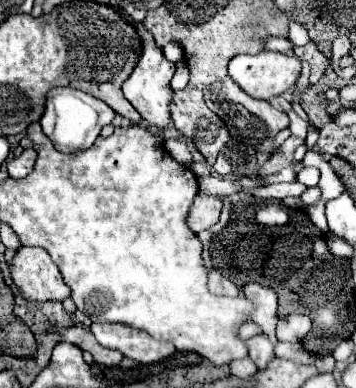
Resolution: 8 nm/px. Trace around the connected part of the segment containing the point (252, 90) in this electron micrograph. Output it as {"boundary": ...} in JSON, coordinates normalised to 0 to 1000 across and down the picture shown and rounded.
{"boundary":[[[736,129],[725,139],[669,139],[646,155],[640,165],[640,196],[652,206],[669,211],[669,222],[702,242],[708,253],[736,253],[736,258],[758,258],[764,247],[787,247],[803,232],[815,232],[826,222],[826,211],[843,196],[843,175],[848,160],[826,144],[792,139],[792,134],[758,134],[758,129]]]}

